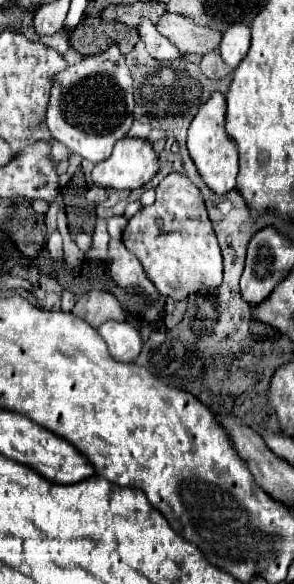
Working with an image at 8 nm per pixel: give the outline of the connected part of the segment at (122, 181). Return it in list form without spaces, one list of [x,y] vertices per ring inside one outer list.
[[[123,137],[115,143],[113,153],[95,165],[91,179],[107,189],[139,189],[153,179],[157,169],[157,155],[145,139]]]

